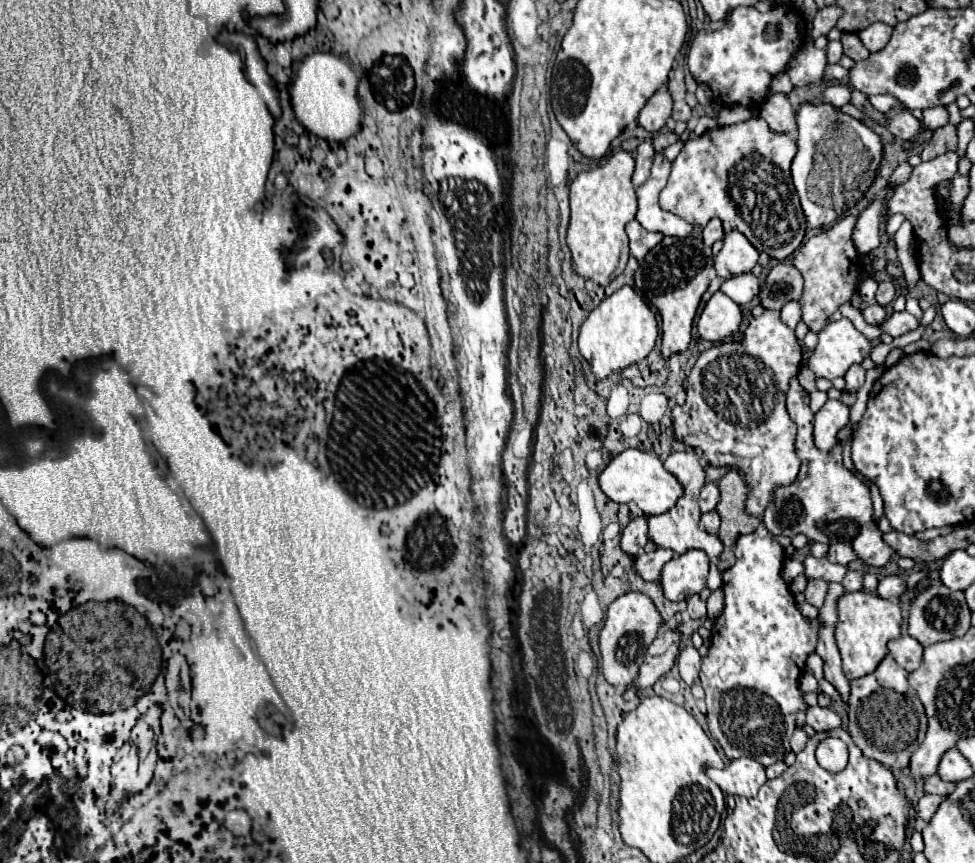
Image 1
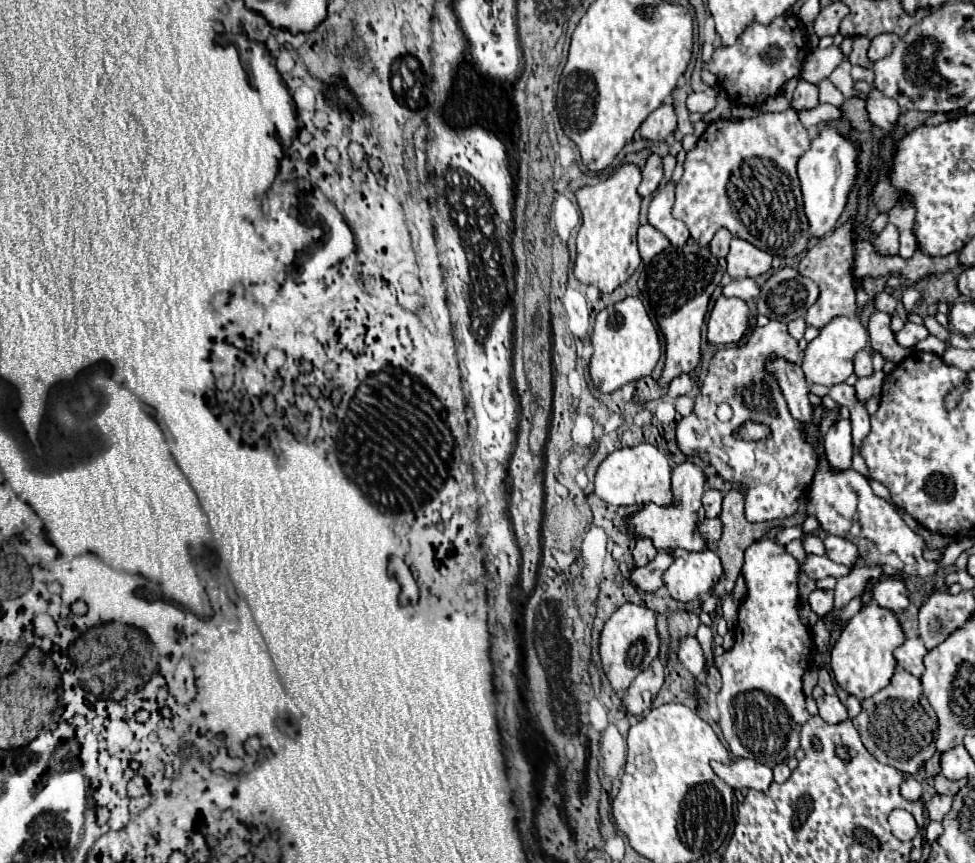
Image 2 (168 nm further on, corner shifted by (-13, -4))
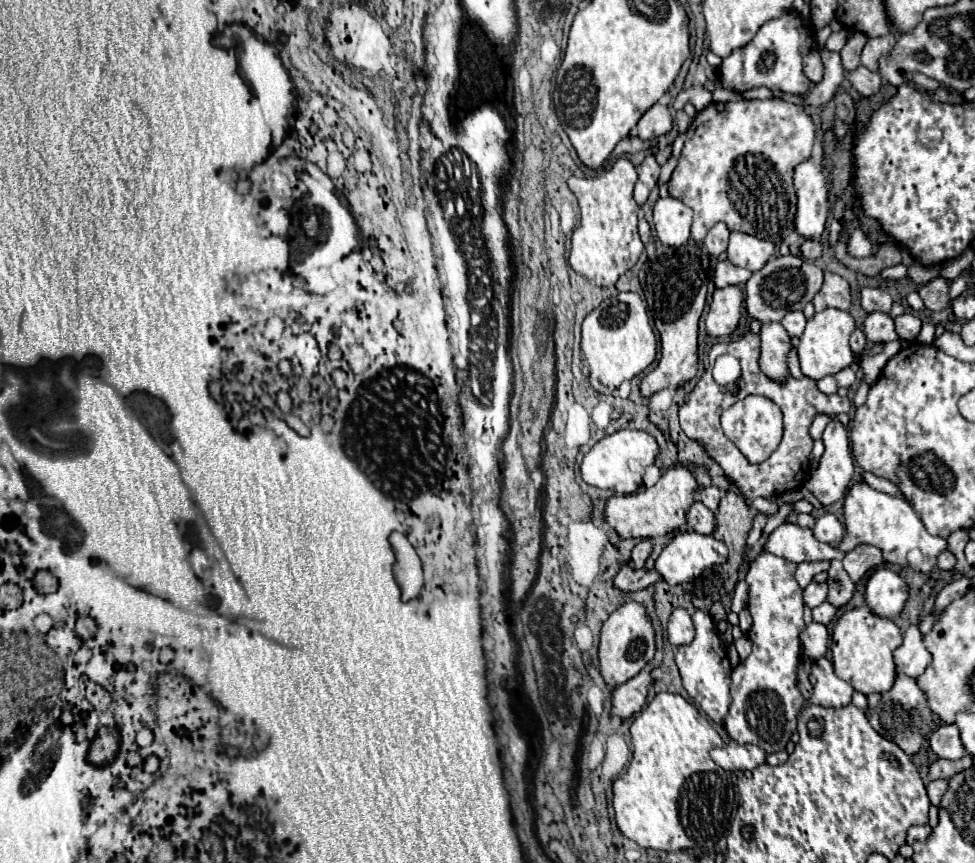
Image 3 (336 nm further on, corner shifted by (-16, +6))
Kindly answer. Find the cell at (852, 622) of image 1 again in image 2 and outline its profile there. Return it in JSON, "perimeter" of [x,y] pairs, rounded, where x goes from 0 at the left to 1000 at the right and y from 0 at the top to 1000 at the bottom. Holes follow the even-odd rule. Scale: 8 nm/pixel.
{"perimeter":[[[899,700],[885,702],[865,728],[863,739],[852,753],[852,776],[858,793],[869,802],[879,806],[881,811],[891,809],[906,800],[918,779],[916,756],[928,744],[928,732],[920,718],[920,711],[908,707]]]}

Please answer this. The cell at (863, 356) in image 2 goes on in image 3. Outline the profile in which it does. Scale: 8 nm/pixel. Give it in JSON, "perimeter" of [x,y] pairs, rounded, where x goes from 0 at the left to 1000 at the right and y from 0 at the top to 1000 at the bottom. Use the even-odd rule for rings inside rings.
{"perimeter":[[[876,382],[874,389],[872,389],[872,403],[876,410],[884,410],[888,406],[890,396],[888,396],[888,389],[884,382]]]}

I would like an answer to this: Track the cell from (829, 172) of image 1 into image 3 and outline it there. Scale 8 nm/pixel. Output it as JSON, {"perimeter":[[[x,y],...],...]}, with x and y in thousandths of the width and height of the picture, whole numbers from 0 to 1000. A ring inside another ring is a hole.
{"perimeter":[[[827,185],[816,192],[816,269],[823,276],[839,276],[845,269],[851,234],[849,209],[839,190]]]}

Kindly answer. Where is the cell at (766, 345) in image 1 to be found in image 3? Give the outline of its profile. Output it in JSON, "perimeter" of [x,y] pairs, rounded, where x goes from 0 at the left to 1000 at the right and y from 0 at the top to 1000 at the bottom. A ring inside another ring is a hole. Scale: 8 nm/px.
{"perimeter":[[[765,387],[761,389],[759,394],[755,396],[747,396],[747,399],[732,399],[730,406],[728,406],[728,413],[726,413],[726,426],[724,431],[720,433],[720,438],[714,443],[712,452],[708,454],[708,461],[706,466],[697,473],[697,494],[699,498],[710,508],[714,510],[730,533],[734,533],[743,549],[757,563],[759,572],[765,575],[767,582],[771,582],[773,577],[777,575],[796,575],[796,572],[802,572],[806,568],[816,568],[821,565],[829,549],[831,549],[831,524],[833,524],[833,514],[835,510],[831,508],[829,503],[829,494],[833,489],[833,484],[841,477],[849,480],[849,482],[857,482],[862,477],[870,477],[874,466],[870,461],[864,461],[859,457],[843,457],[837,445],[796,445],[792,443],[777,424],[777,403],[779,403],[779,389],[777,387]],[[741,410],[751,410],[753,415],[759,417],[759,424],[761,424],[761,438],[757,443],[757,454],[755,459],[751,459],[749,454],[743,454],[730,438],[730,424],[732,424],[732,417]],[[767,457],[782,457],[782,459],[788,459],[792,466],[796,466],[804,480],[804,505],[802,505],[802,512],[800,517],[794,521],[794,526],[782,535],[782,538],[769,538],[759,521],[755,521],[755,517],[741,503],[741,496],[738,496],[738,480],[741,475],[749,473],[755,463],[761,463],[765,461]]]}

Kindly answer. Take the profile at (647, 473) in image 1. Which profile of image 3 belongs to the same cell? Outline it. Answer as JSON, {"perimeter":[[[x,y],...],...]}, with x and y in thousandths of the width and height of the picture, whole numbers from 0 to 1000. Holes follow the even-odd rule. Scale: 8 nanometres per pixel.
{"perimeter":[[[634,498],[613,510],[595,538],[595,552],[601,561],[628,568],[632,572],[648,572],[658,561],[658,542],[671,538],[675,526],[673,510],[658,498]]]}

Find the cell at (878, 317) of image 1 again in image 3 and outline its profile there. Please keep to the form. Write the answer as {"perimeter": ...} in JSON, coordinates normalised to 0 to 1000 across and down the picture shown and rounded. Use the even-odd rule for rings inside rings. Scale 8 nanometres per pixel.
{"perimeter":[[[894,362],[886,371],[886,387],[890,396],[915,396],[921,394],[917,385],[917,371],[907,362]]]}

